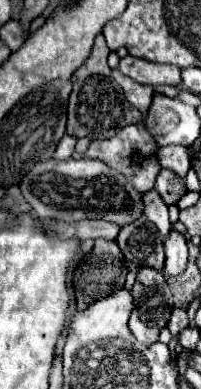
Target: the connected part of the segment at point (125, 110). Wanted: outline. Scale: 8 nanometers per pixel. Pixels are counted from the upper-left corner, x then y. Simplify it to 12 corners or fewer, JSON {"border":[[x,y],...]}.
{"border":[[98,34],[72,78],[68,130],[112,138],[142,122],[110,78],[110,50]]}

